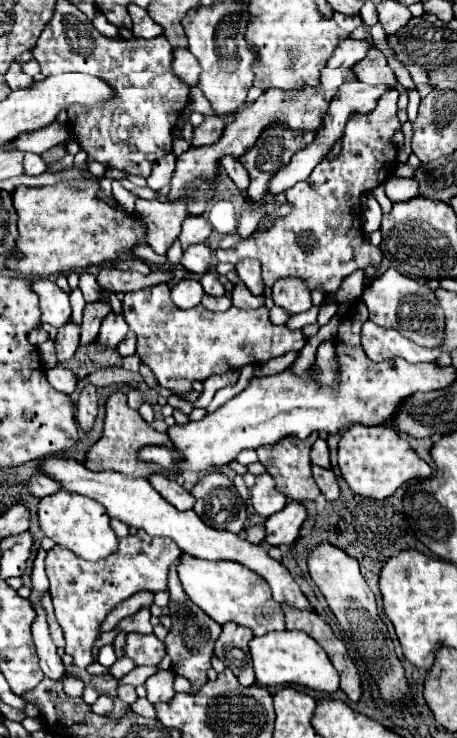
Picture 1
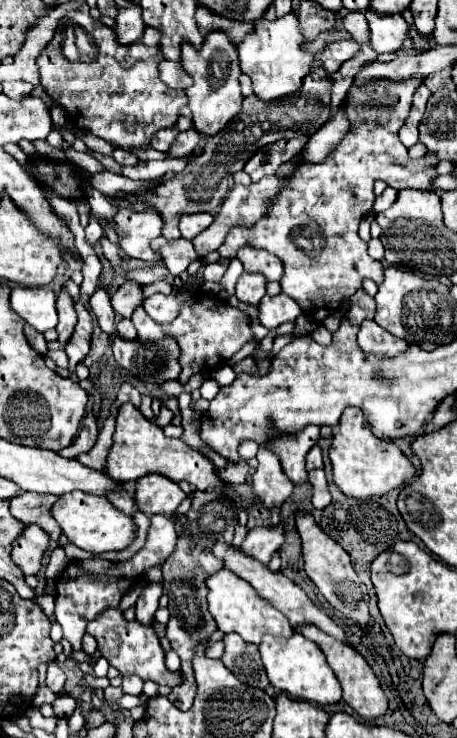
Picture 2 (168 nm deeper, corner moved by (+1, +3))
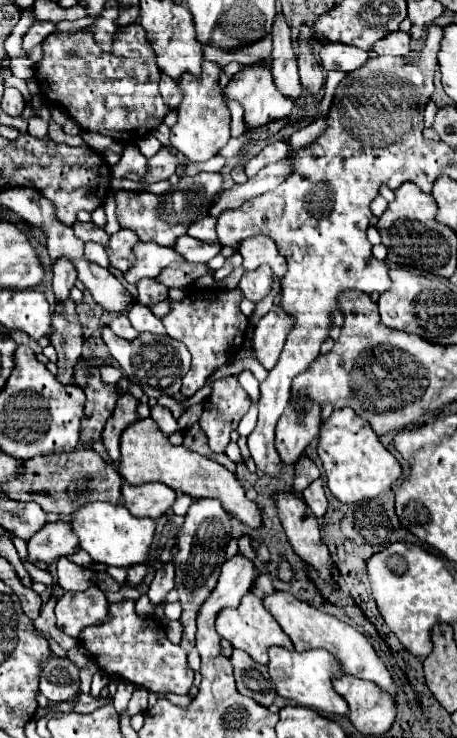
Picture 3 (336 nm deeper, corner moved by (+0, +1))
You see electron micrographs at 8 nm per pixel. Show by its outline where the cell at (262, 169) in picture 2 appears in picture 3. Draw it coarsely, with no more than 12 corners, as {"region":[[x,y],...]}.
{"region":[[275,140],[247,162],[245,174],[253,178],[267,164],[287,156],[287,144]]}

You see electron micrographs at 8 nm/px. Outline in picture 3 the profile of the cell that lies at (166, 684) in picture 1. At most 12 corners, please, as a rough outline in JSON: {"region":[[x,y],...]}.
{"region":[[133,690],[129,714],[147,710],[147,690]]}

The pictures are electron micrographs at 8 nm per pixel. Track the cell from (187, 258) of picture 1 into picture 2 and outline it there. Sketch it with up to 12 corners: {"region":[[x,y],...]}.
{"region":[[156,238],[168,270],[182,274],[190,262],[200,260],[194,244],[178,238]]}

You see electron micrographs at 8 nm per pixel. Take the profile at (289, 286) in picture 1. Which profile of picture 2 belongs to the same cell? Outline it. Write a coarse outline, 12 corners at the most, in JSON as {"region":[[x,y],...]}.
{"region":[[286,294],[264,296],[258,304],[266,328],[296,320],[302,308]]}

